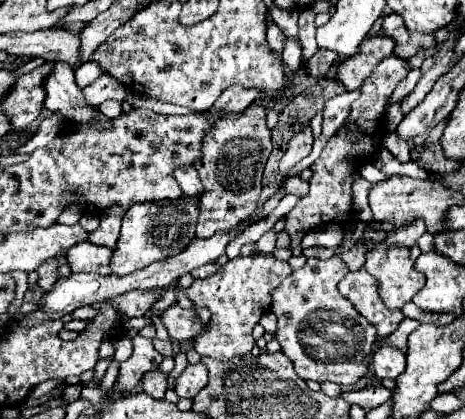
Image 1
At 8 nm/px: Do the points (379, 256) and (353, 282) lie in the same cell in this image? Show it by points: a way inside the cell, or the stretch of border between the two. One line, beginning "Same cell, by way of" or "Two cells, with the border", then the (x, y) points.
Two cells, with the border (364, 267), (372, 277), (378, 280), (378, 295), (380, 295), (384, 305), (390, 309), (402, 310)

